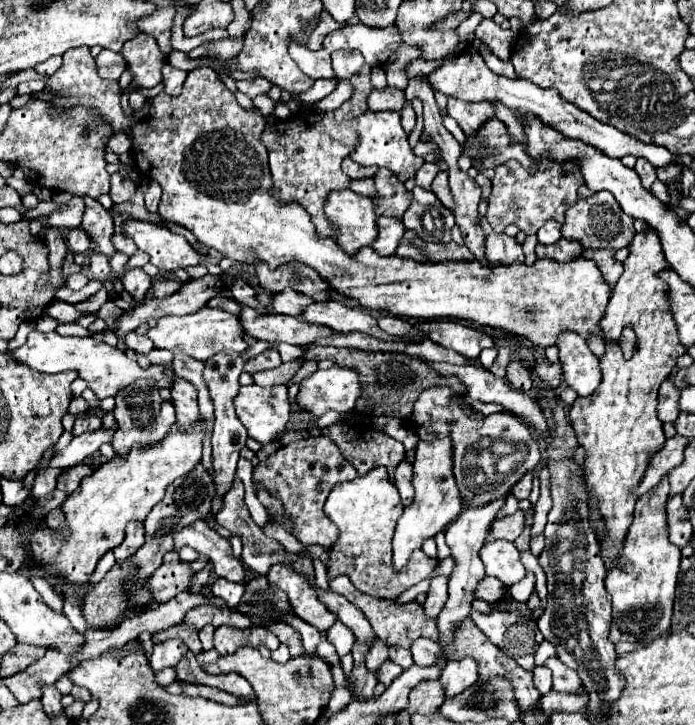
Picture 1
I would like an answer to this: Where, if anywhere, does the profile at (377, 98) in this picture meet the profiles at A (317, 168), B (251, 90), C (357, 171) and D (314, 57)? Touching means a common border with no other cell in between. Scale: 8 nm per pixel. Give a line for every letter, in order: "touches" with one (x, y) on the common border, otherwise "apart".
A: touches (367, 99)
B: apart
C: apart
D: apart

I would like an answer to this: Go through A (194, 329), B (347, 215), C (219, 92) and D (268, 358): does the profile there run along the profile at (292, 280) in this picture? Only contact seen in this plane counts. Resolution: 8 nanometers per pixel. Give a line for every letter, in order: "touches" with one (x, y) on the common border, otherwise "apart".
A: apart
B: apart
C: touches (299, 262)
D: apart

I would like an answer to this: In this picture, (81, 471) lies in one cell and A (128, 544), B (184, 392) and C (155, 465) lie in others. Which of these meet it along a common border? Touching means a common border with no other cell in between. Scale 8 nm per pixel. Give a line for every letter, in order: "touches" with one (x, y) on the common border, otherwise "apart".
A: apart
B: apart
C: touches (81, 481)

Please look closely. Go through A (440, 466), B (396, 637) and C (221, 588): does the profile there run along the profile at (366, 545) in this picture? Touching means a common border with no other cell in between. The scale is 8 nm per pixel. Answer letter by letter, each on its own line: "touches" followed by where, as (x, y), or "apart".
A: touches (392, 547)
B: touches (359, 589)
C: apart

